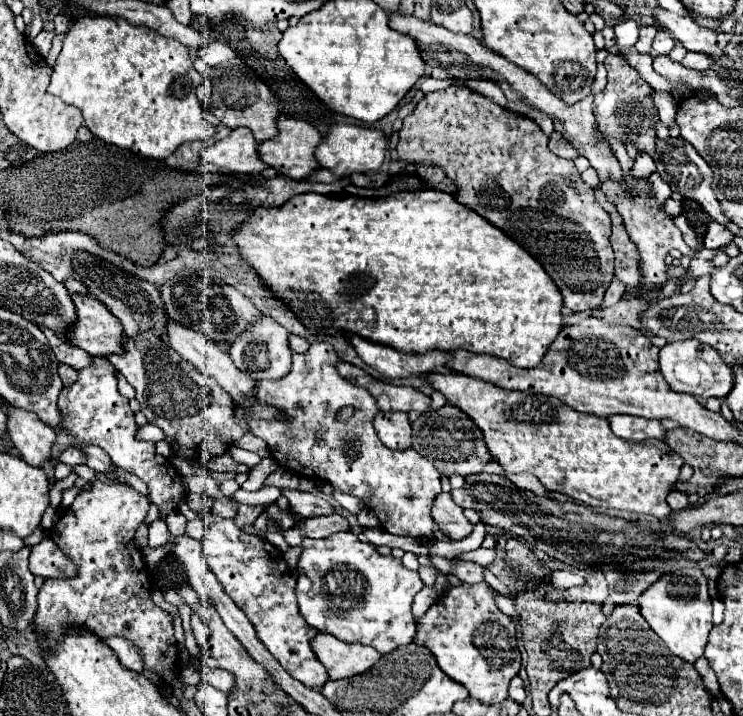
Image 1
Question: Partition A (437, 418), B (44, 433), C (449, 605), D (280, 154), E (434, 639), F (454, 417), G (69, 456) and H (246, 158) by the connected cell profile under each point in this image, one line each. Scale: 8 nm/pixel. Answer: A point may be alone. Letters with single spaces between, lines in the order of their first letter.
A F
B
C E
D
G
H

